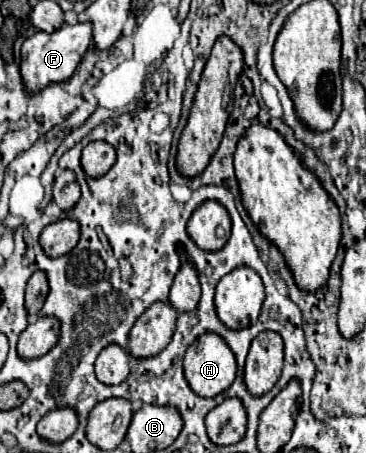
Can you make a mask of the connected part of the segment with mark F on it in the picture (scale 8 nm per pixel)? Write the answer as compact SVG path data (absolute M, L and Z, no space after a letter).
M64 23L54 33L38 31L32 37L28 37L22 45L22 65L20 65L20 73L26 87L30 91L40 91L48 83L70 79L76 65L82 61L90 41L92 41L92 23L76 23L76 25Z

